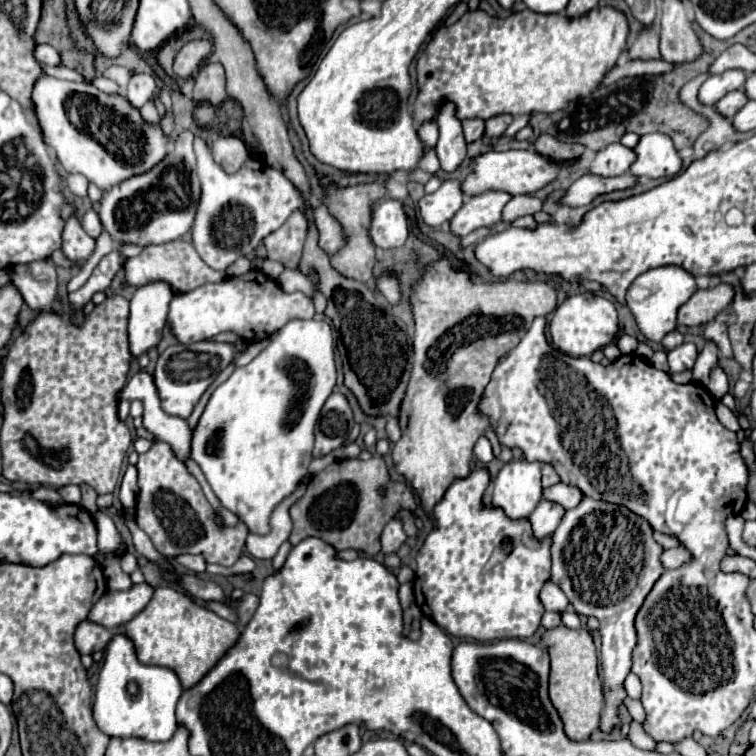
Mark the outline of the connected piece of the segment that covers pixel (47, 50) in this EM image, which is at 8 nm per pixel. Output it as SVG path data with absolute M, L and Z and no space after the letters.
M38 44L36 46L36 58L48 66L62 66L62 58L60 58L58 50L52 48L50 44Z

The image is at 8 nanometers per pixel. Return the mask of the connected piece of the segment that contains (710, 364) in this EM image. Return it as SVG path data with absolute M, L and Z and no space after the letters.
M706 340L702 352L696 358L696 364L692 368L692 382L706 386L710 370L718 364L718 346L712 340Z

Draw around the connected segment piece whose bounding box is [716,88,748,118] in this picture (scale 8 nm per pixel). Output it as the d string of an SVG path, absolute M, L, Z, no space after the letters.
M740 88L740 90L728 92L716 106L718 106L718 110L722 110L722 114L726 114L726 118L732 118L746 102L748 102L748 96L746 96L746 92Z

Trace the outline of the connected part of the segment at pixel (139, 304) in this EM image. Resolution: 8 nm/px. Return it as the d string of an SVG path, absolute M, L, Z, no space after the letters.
M156 280L136 288L130 300L130 352L134 356L158 346L162 328L166 326L168 304L174 298L174 290L168 282Z

